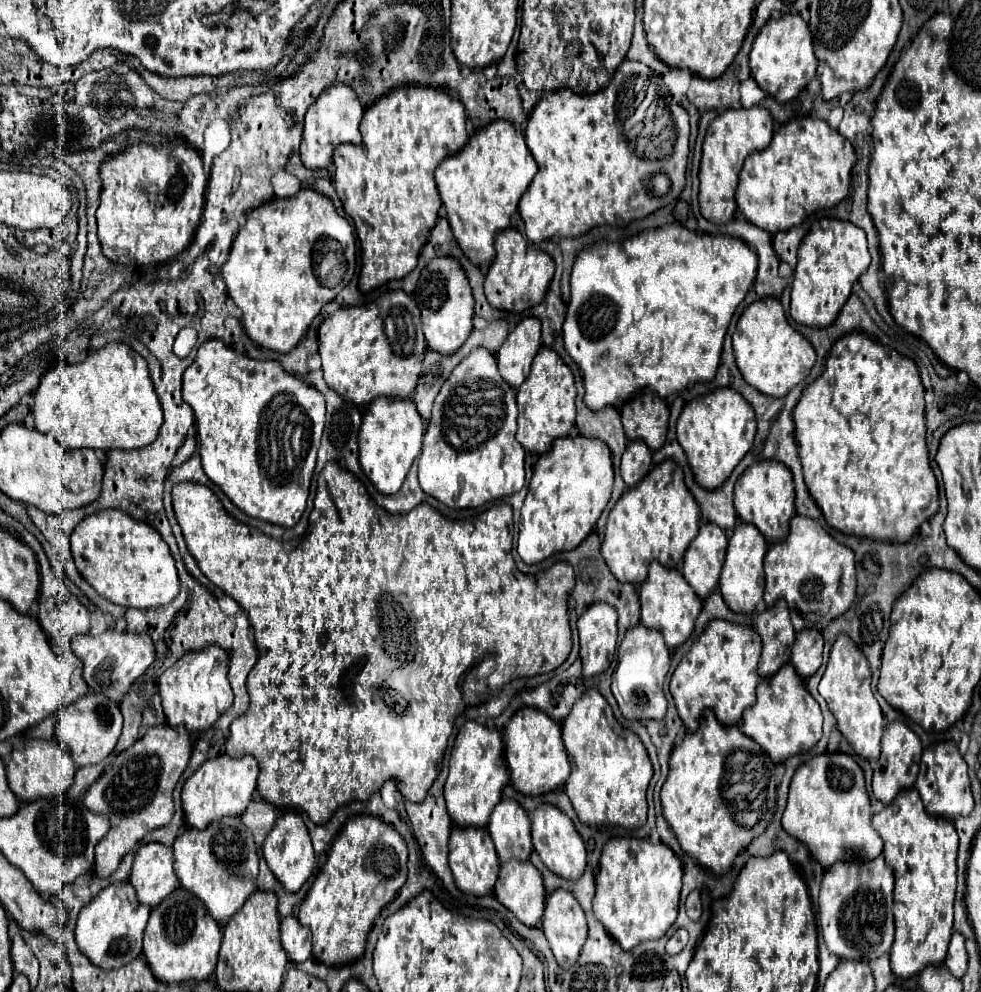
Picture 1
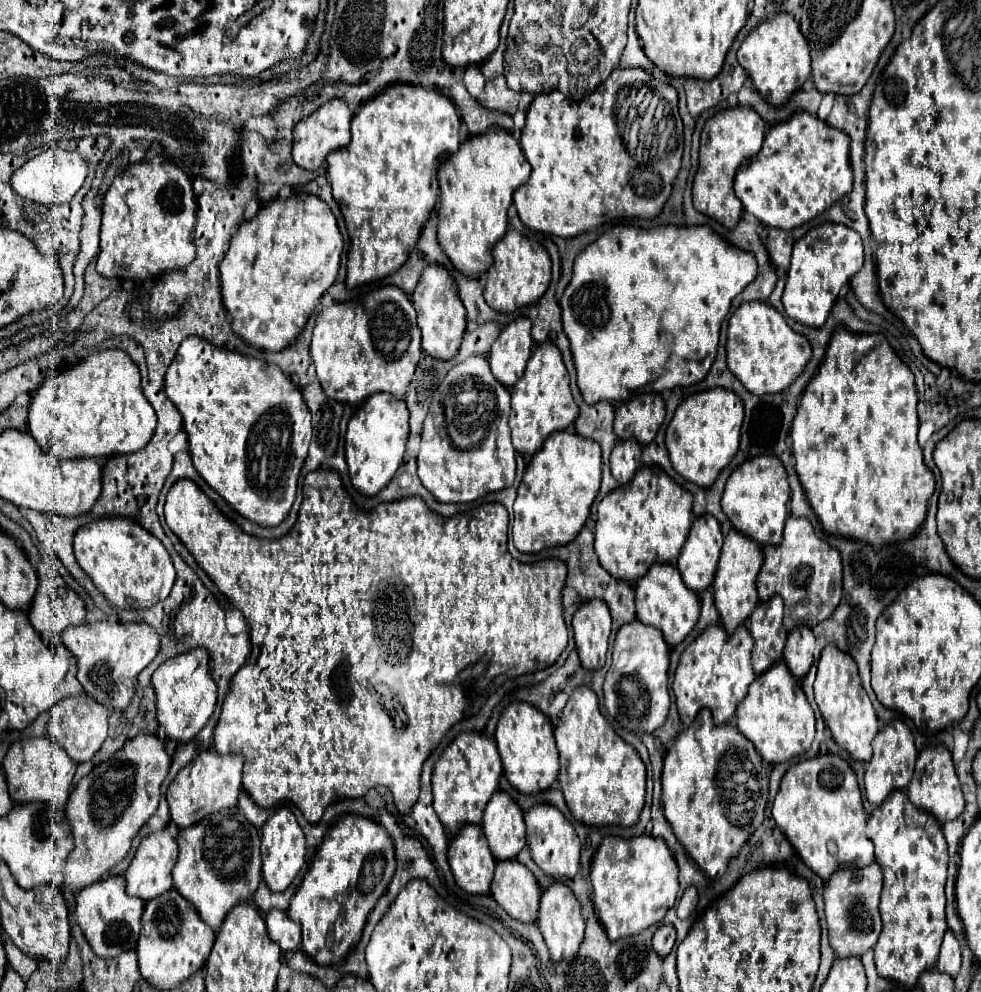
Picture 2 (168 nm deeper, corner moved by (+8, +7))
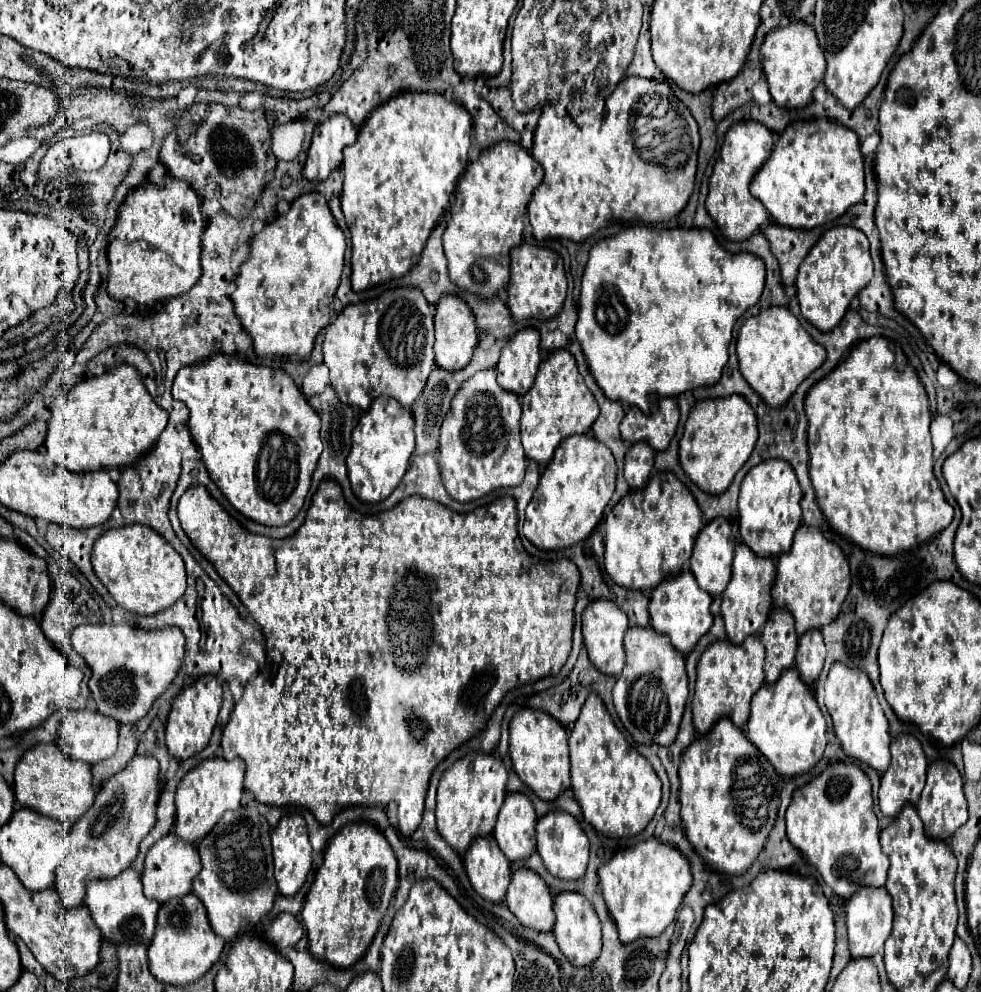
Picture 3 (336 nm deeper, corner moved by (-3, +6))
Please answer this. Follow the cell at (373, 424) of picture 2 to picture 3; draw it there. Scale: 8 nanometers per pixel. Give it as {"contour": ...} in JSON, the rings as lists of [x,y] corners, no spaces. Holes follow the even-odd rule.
{"contour":[[[380,396],[372,402],[370,410],[360,418],[352,432],[352,452],[346,460],[348,478],[354,494],[364,502],[380,502],[388,498],[400,484],[410,456],[414,452],[414,416],[400,402]]]}

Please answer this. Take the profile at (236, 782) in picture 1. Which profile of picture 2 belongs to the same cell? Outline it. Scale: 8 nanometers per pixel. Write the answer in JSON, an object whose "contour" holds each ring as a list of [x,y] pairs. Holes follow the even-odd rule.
{"contour":[[[203,751],[189,765],[185,765],[167,791],[171,821],[179,829],[185,829],[193,823],[199,823],[205,815],[211,815],[213,811],[237,805],[237,797],[241,791],[243,761],[243,755],[219,755],[215,751]]]}

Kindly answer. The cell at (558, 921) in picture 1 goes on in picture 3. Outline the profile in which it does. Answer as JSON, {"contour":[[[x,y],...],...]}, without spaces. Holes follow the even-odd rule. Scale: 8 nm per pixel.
{"contour":[[[560,892],[554,898],[554,914],[556,924],[552,934],[556,936],[556,942],[562,950],[562,954],[570,960],[574,966],[586,966],[600,954],[600,920],[594,912],[592,904],[578,892]]]}

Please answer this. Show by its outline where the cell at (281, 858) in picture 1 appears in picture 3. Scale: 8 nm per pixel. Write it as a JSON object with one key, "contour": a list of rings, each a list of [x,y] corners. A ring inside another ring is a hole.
{"contour":[[[300,814],[282,816],[272,832],[274,876],[284,896],[294,896],[312,868],[312,846]]]}

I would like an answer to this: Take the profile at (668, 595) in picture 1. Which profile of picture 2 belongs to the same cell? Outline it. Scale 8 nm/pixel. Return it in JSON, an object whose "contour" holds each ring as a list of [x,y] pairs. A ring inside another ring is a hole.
{"contour":[[[655,563],[647,571],[647,575],[637,583],[635,603],[637,603],[637,619],[645,625],[661,629],[669,647],[679,645],[693,631],[699,619],[699,597],[695,591],[685,587],[679,571],[673,565]]]}

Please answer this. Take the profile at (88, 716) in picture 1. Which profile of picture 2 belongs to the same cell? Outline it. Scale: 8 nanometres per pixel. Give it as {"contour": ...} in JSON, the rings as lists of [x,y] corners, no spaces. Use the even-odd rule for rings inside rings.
{"contour":[[[75,695],[75,697],[65,697],[61,699],[53,709],[51,709],[53,717],[49,721],[49,735],[53,739],[53,743],[57,743],[61,749],[67,751],[67,755],[71,759],[75,759],[77,763],[81,761],[91,761],[93,755],[101,749],[103,741],[107,739],[107,719],[109,719],[109,711],[93,701],[89,695]]]}

